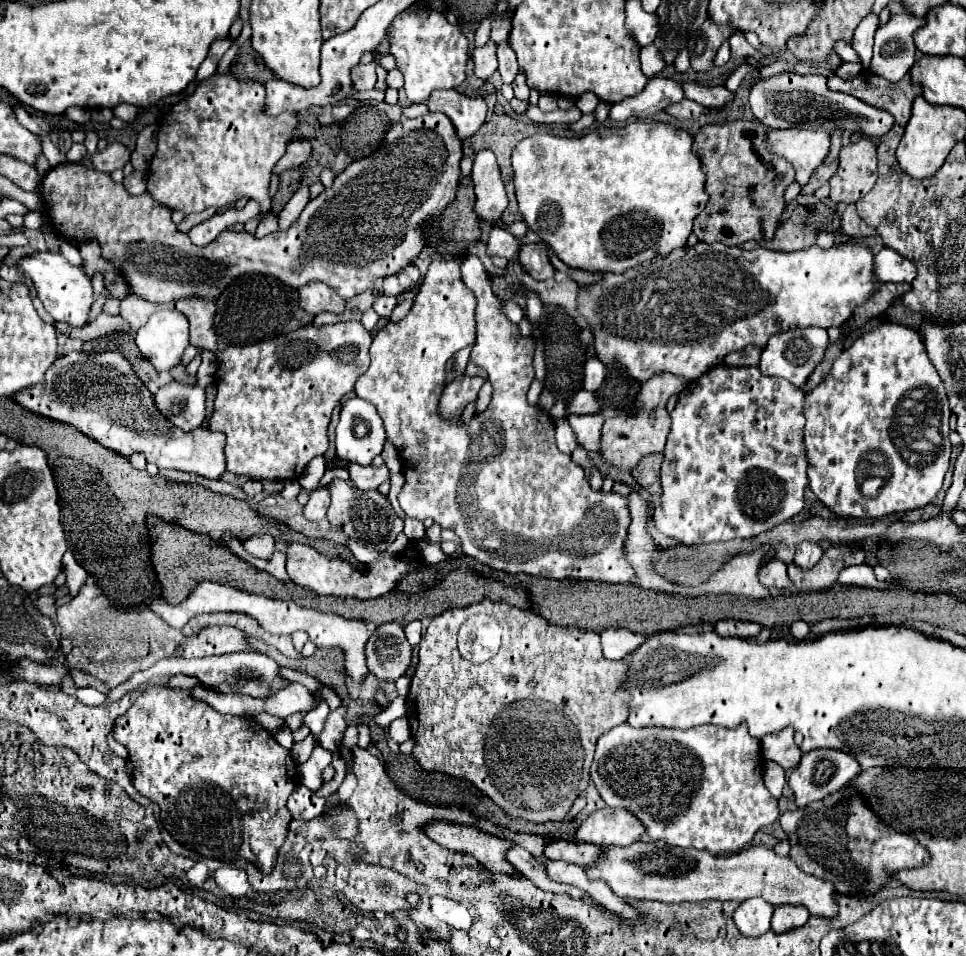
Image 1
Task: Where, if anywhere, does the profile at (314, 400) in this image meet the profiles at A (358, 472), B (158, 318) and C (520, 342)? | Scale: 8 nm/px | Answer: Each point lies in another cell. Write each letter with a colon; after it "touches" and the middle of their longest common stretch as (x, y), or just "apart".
A: apart
B: touches (173, 310)
C: touches (367, 367)

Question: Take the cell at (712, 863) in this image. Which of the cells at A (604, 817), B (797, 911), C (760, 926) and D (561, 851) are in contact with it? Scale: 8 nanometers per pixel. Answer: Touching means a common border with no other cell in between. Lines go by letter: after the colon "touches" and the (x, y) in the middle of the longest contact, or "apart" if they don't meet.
A: touches (622, 846)
B: touches (796, 904)
C: touches (759, 897)
D: touches (594, 860)

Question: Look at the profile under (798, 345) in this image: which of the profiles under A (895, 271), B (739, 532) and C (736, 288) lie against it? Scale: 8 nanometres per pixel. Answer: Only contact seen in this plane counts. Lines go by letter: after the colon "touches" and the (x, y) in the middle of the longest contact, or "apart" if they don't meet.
A: apart
B: touches (778, 377)
C: touches (794, 328)

